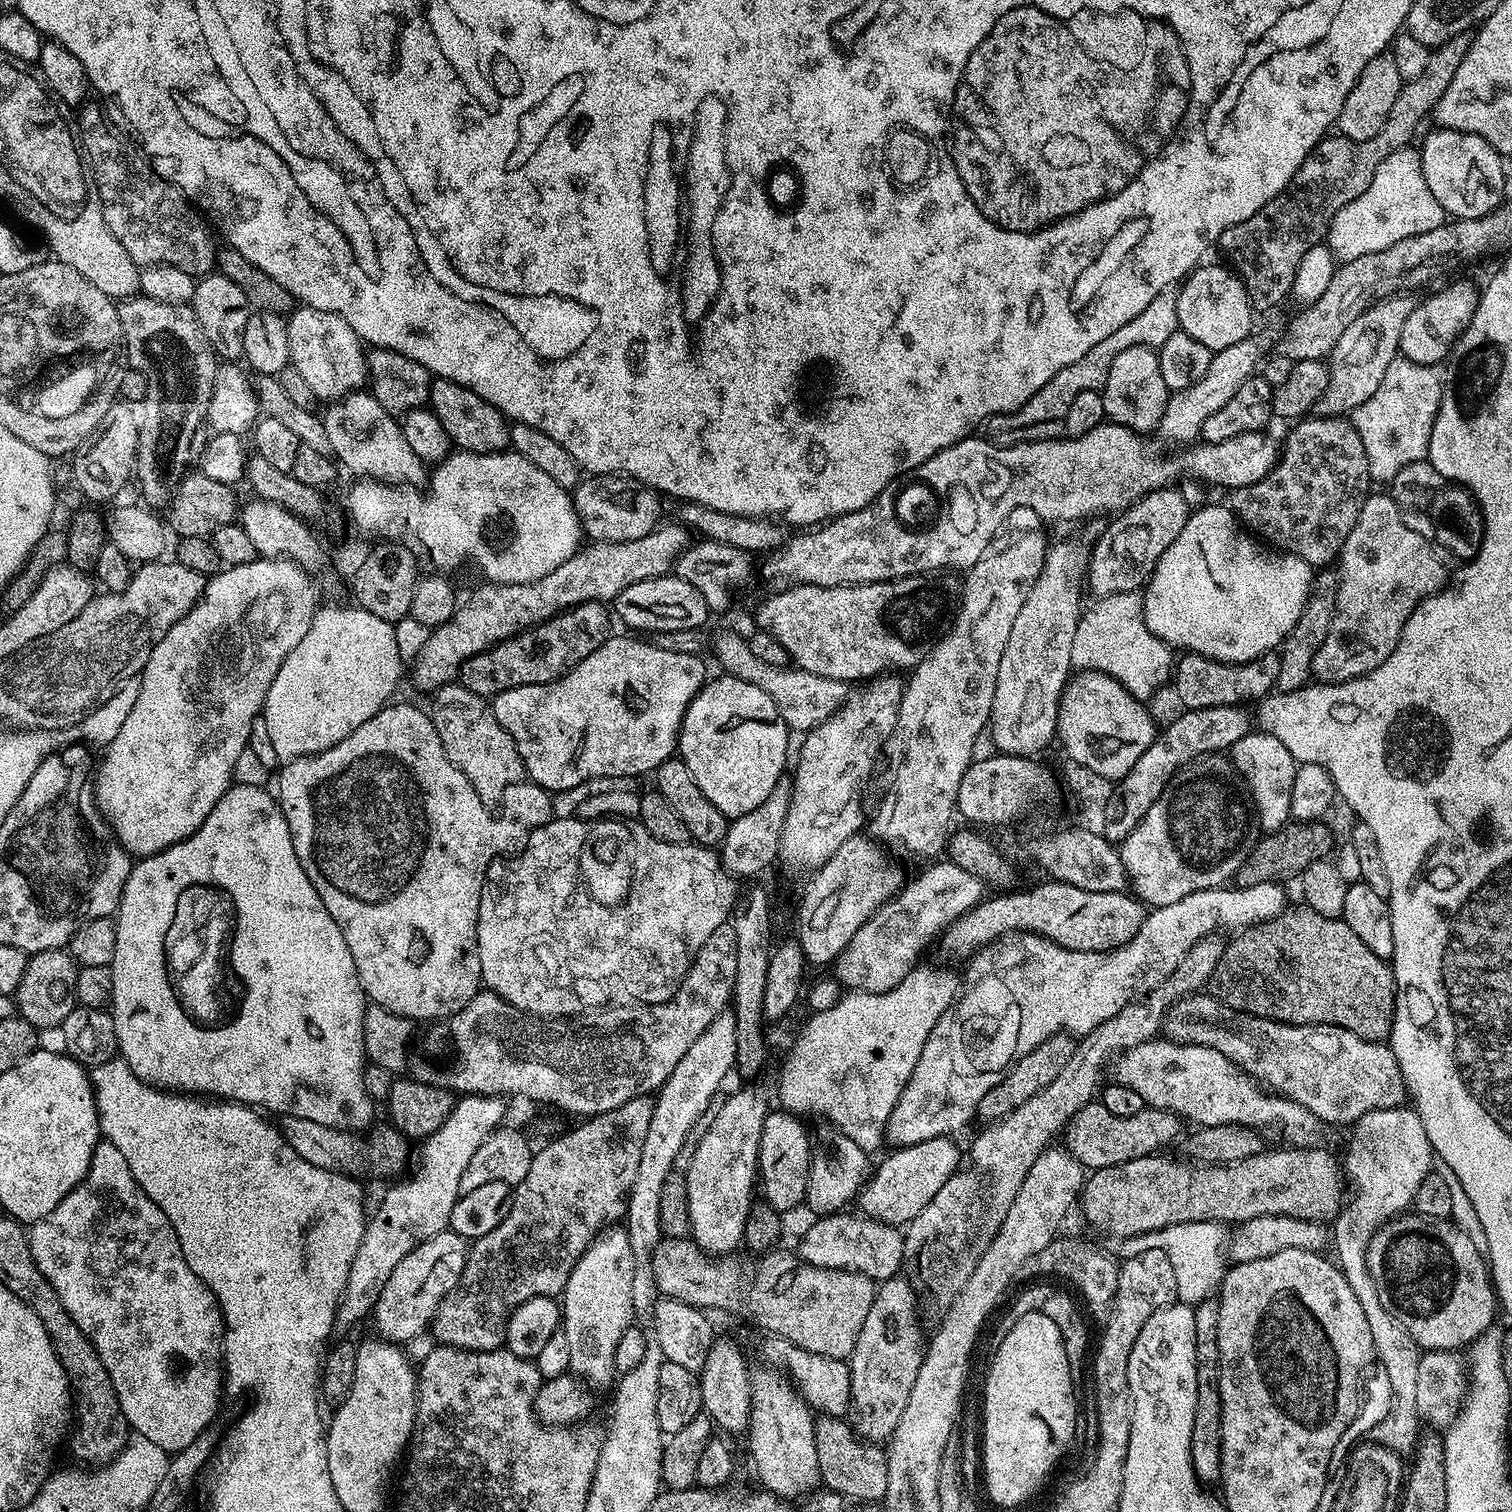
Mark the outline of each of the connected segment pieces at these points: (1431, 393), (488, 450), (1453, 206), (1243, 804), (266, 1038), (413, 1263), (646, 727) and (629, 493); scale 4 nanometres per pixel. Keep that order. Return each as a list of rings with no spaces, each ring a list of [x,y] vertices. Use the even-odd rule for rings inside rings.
[[[1398,358],[1390,362],[1386,370],[1386,378],[1378,385],[1378,390],[1362,402],[1350,414],[1351,427],[1355,428],[1358,438],[1362,438],[1362,446],[1366,450],[1368,459],[1368,475],[1373,481],[1384,480],[1390,482],[1402,466],[1410,466],[1410,462],[1418,462],[1428,455],[1428,443],[1434,426],[1434,418],[1440,409],[1440,399],[1444,393],[1444,382],[1439,367],[1431,364],[1415,364],[1409,360]]]
[[[433,379],[427,407],[431,408],[438,422],[442,422],[442,430],[446,430],[453,445],[461,452],[494,454],[505,451],[511,445],[512,429],[508,417],[503,412],[499,412],[490,402],[474,394],[474,390],[458,382]]]
[[[1439,126],[1433,127],[1433,132],[1424,140],[1424,145],[1419,145],[1420,169],[1426,178],[1426,186],[1430,186],[1430,194],[1438,198],[1438,206],[1449,217],[1461,220],[1462,218],[1482,218],[1500,207],[1504,200],[1504,176],[1503,155],[1497,152],[1494,146],[1486,142],[1478,134],[1466,134],[1458,130],[1450,130]]]
[[[1213,754],[1210,756],[1201,756],[1198,760],[1191,760],[1186,767],[1179,768],[1172,775],[1170,782],[1164,787],[1162,794],[1154,802],[1154,806],[1150,806],[1150,810],[1146,810],[1146,814],[1138,822],[1138,826],[1134,826],[1134,830],[1130,830],[1130,834],[1119,845],[1118,851],[1122,858],[1124,873],[1128,876],[1131,891],[1145,905],[1152,908],[1161,908],[1162,906],[1170,906],[1170,902],[1178,902],[1178,898],[1186,898],[1186,894],[1194,894],[1198,890],[1227,885],[1235,877],[1238,869],[1248,861],[1248,856],[1256,849],[1256,842],[1260,839],[1261,835],[1262,829],[1258,823],[1256,805],[1244,777],[1240,774],[1239,768],[1234,767],[1227,755]]]
[[[236,784],[229,788],[227,794],[210,810],[206,822],[190,838],[170,846],[153,856],[145,856],[137,859],[132,866],[132,872],[126,878],[124,893],[120,899],[120,906],[114,913],[116,921],[116,941],[114,942],[114,958],[110,965],[112,969],[112,1002],[110,1011],[114,1018],[114,1030],[118,1034],[119,1055],[134,1070],[134,1074],[139,1080],[165,1090],[171,1090],[176,1094],[195,1094],[201,1098],[219,1098],[224,1102],[235,1102],[247,1104],[265,1113],[276,1112],[277,1117],[293,1116],[294,1118],[310,1118],[310,1122],[318,1122],[322,1126],[349,1130],[348,1128],[367,1129],[373,1123],[372,1107],[374,1101],[368,1096],[364,1089],[363,1074],[366,1067],[366,1057],[364,1055],[364,1010],[366,1007],[366,997],[360,989],[360,979],[358,970],[354,966],[354,958],[350,958],[350,946],[346,946],[346,938],[342,938],[342,930],[338,930],[338,922],[330,918],[330,910],[322,906],[322,898],[318,898],[318,890],[306,878],[306,870],[302,870],[302,862],[298,862],[298,854],[294,850],[294,842],[290,838],[290,826],[282,814],[277,797],[268,793],[267,787]]]
[[[449,1230],[442,1234],[434,1234],[434,1238],[410,1250],[410,1254],[406,1254],[406,1258],[402,1258],[402,1262],[394,1266],[394,1274],[390,1274],[378,1298],[374,1309],[375,1335],[379,1339],[390,1340],[393,1344],[402,1346],[407,1340],[414,1338],[414,1334],[429,1331],[438,1306],[460,1282],[469,1247],[469,1241]]]
[[[632,634],[624,635],[628,636],[609,635],[604,644],[598,646],[598,650],[594,650],[594,654],[582,658],[582,662],[578,662],[578,666],[574,666],[565,676],[559,676],[557,680],[551,680],[545,684],[514,686],[514,690],[502,690],[502,694],[491,697],[490,707],[493,716],[501,724],[502,730],[506,730],[506,734],[510,734],[510,738],[514,738],[514,746],[518,746],[518,754],[524,763],[527,779],[531,783],[538,785],[539,788],[545,788],[550,794],[570,790],[571,787],[578,786],[579,783],[602,778],[603,776],[632,778],[632,776],[644,776],[647,772],[648,775],[655,773],[656,768],[662,766],[662,762],[673,759],[674,753],[677,751],[682,718],[686,714],[690,702],[706,682],[703,659],[694,654],[682,654],[678,650],[659,648],[655,642],[648,641],[647,644],[644,641],[647,639],[637,638]]]
[[[623,474],[589,475],[576,485],[571,497],[580,519],[583,535],[592,542],[634,542],[634,538],[646,538],[646,534],[654,531],[662,520],[660,517],[661,493],[655,492],[653,488],[647,488],[644,484],[639,484],[638,481]]]

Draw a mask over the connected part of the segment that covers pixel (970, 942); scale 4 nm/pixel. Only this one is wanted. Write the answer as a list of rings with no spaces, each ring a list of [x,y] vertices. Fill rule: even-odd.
[[[1049,879],[1048,884],[1036,884],[1029,892],[1005,891],[1005,896],[985,898],[962,914],[944,929],[943,939],[948,939],[948,956],[952,960],[967,961],[978,949],[993,940],[1014,932],[1036,932],[1047,936],[1055,944],[1079,952],[1109,952],[1120,948],[1142,926],[1146,908],[1135,895],[1123,892],[1095,892],[1078,886],[1061,884]]]

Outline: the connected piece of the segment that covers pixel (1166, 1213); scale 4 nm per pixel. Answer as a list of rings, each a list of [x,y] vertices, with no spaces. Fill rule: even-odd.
[[[1280,1146],[1277,1152],[1265,1150],[1233,1164],[1205,1164],[1193,1166],[1183,1159],[1171,1160],[1168,1154],[1153,1154],[1134,1158],[1114,1166],[1095,1169],[1085,1179],[1078,1197],[1078,1208],[1084,1211],[1084,1220],[1092,1228],[1116,1236],[1117,1241],[1131,1236],[1156,1232],[1176,1223],[1206,1221],[1248,1221],[1262,1215],[1288,1215],[1290,1218],[1331,1222],[1340,1213],[1346,1196],[1346,1176],[1341,1165],[1324,1149]]]

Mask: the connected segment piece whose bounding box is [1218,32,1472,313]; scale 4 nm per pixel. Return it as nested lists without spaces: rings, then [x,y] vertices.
[[[1463,32],[1431,49],[1426,71],[1400,89],[1390,118],[1386,118],[1374,138],[1354,142],[1332,134],[1321,140],[1302,166],[1298,166],[1292,181],[1273,200],[1266,202],[1254,218],[1246,218],[1246,222],[1238,222],[1221,234],[1218,248],[1224,251],[1223,259],[1239,276],[1257,313],[1268,312],[1291,297],[1294,274],[1298,274],[1298,262],[1302,262],[1306,250],[1327,237],[1328,224],[1334,214],[1338,214],[1346,202],[1354,202],[1354,198],[1370,186],[1370,178],[1374,178],[1374,170],[1378,170],[1381,162],[1394,154],[1394,150],[1413,143],[1420,123],[1435,113],[1442,94],[1446,94],[1446,86],[1450,86],[1454,74],[1458,74],[1458,66],[1462,66],[1462,58],[1466,58],[1471,45],[1472,36]]]

